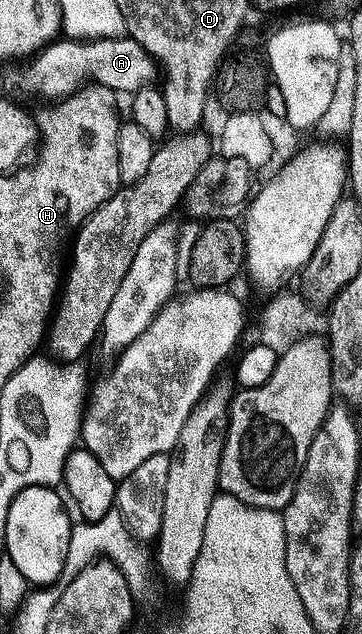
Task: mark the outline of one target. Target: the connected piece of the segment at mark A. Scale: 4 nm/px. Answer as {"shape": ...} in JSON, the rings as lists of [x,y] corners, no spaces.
{"shape":[[[60,39],[48,45],[17,79],[20,87],[37,96],[60,101],[86,85],[109,88],[119,95],[134,95],[158,78],[159,68],[145,49],[134,39],[70,40]]]}

